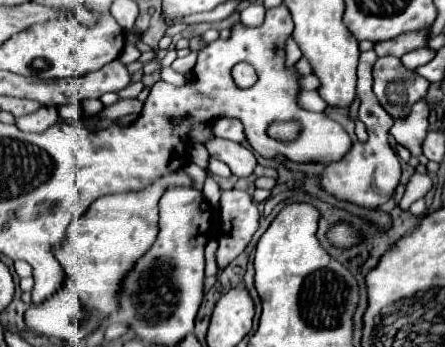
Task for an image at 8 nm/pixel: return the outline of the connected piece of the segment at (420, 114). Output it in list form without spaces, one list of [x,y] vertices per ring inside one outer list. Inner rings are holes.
[[[421,99],[417,103],[413,103],[407,117],[395,119],[395,125],[391,127],[391,135],[395,137],[397,143],[409,147],[411,153],[419,157],[421,155],[421,143],[427,135],[427,127],[429,127],[429,107]]]

